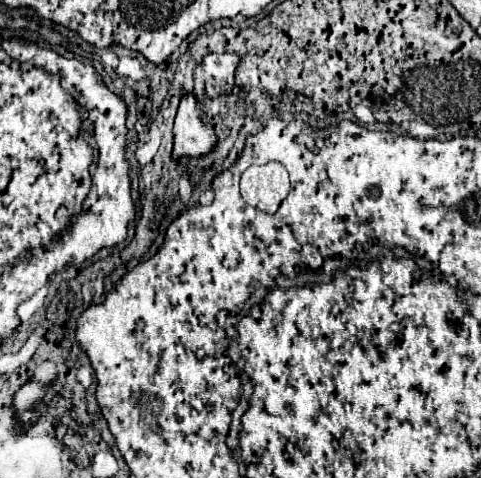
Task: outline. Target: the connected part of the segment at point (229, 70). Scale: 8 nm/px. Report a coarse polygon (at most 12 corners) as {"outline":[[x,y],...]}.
{"outline":[[208,54],[202,60],[208,96],[230,94],[240,56]]}

